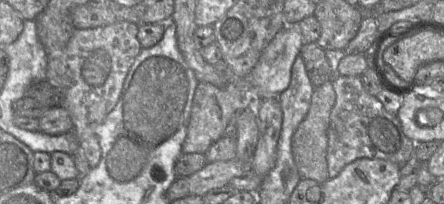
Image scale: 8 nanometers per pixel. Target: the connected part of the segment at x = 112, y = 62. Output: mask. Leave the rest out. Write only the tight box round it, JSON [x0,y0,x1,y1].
[46,20,142,168]

